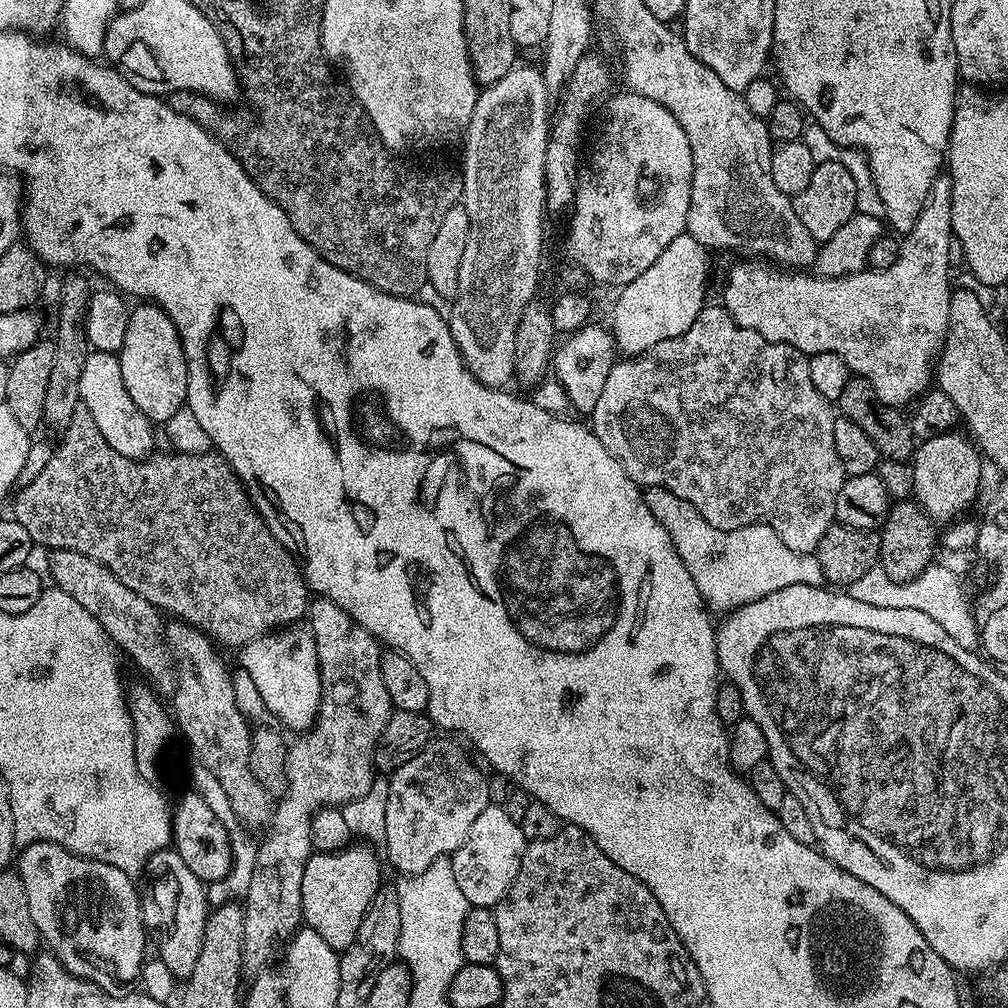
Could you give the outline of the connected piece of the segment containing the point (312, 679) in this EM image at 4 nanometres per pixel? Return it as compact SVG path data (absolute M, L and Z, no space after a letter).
M285 626L267 632L239 649L240 668L250 676L261 695L269 717L281 720L289 733L300 734L312 727L320 709L322 682L314 634L308 626Z

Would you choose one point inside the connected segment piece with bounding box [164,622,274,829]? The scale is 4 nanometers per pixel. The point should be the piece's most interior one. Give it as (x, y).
(207, 714)

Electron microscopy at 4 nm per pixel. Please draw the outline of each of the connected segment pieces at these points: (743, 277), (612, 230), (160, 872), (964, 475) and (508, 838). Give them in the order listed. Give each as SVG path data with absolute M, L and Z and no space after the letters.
M941 174L936 177L934 186L930 186L930 194L918 214L918 222L914 222L914 226L909 232L903 233L900 240L900 249L898 250L898 262L894 262L894 266L888 267L887 270L878 270L877 272L865 270L858 274L843 276L842 278L826 278L825 276L815 274L804 276L808 274L777 270L775 267L772 267L773 269L755 268L752 264L736 264L729 270L728 277L724 280L724 300L722 300L722 306L732 315L734 322L738 322L740 326L746 326L750 330L762 334L762 338L766 338L770 342L789 344L809 357L814 357L819 352L838 354L842 358L842 362L846 362L848 371L852 376L866 378L866 382L870 382L870 386L874 386L874 394L878 394L878 398L882 398L882 402L886 402L895 408L903 409L905 407L904 404L909 403L908 405L911 405L913 402L919 400L925 392L929 391L930 385L934 380L933 361L939 357L943 349L944 339L948 333L948 323L950 322L950 306L952 305L954 288L953 285L948 285L948 267L952 264L952 248L954 252L954 237L952 235L952 179L946 174Z
M631 90L614 96L607 101L608 109L604 112L608 121L601 126L588 152L588 161L578 168L576 196L570 209L572 221L568 224L568 252L572 255L571 263L593 281L612 284L617 280L617 285L623 286L648 269L674 238L685 235L690 210L692 151L686 130L678 126L678 118L666 106Z
M165 850L154 853L149 858L146 867L147 875L156 876L156 881L152 884L152 904L156 908L168 908L168 913L164 916L164 929L160 932L160 953L158 959L165 964L166 968L172 972L176 978L186 978L194 970L194 965L198 962L198 953L202 951L202 938L206 934L206 922L210 911L208 904L208 892L205 881L199 880L182 862L182 858L175 850Z
M949 430L939 432L936 436L929 436L919 441L914 452L914 459L911 461L914 470L914 490L913 497L920 509L937 525L948 526L957 518L963 517L964 512L976 500L976 495L980 492L980 460L982 453L975 443L967 435L959 436L959 431Z
M489 803L488 808L482 810L482 814L478 814L474 826L470 826L470 834L466 834L466 842L462 842L462 846L458 846L458 850L450 857L454 870L454 882L458 882L462 894L466 894L471 907L495 909L500 899L510 890L514 878L518 878L525 847L526 839L520 828L520 821L510 818L510 814L506 814L506 810L502 810L499 804Z

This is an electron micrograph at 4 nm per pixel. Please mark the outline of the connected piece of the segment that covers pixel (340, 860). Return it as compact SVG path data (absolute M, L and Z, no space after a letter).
M356 842L338 852L316 852L308 857L302 874L300 915L303 923L321 936L326 946L337 950L350 947L358 934L358 926L362 926L370 898L380 889L380 860L371 851L371 847Z

